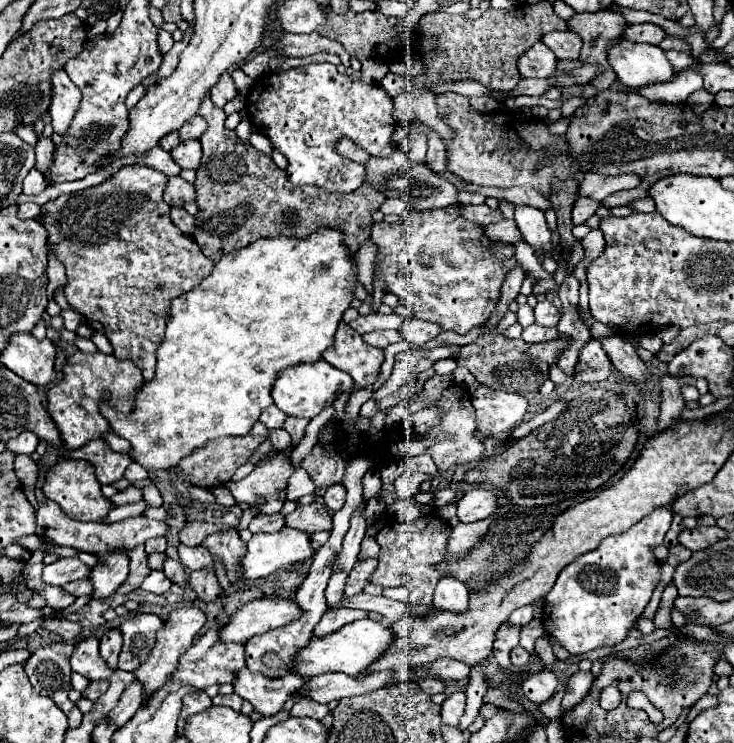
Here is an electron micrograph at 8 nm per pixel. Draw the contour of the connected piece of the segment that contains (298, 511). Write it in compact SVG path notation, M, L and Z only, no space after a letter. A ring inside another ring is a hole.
M313 502L307 506L297 506L293 514L285 518L289 528L301 528L303 532L331 532L333 522L327 508L323 508L321 502Z

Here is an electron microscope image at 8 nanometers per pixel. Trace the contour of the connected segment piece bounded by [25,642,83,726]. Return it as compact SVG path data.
M57 642L43 646L31 654L25 662L25 672L33 684L33 688L49 696L69 718L69 724L79 724L83 714L69 700L71 690L71 654L75 646L71 642Z

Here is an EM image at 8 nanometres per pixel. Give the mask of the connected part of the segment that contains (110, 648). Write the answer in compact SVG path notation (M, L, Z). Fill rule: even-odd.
M111 628L101 636L101 656L105 656L105 660L109 660L109 664L113 666L117 666L121 646L123 646L123 636L117 628Z

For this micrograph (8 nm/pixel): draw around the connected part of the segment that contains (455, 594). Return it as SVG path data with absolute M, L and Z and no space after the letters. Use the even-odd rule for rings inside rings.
M445 576L435 588L433 606L451 614L465 614L469 610L469 594L471 592L465 584L461 584L453 576Z

